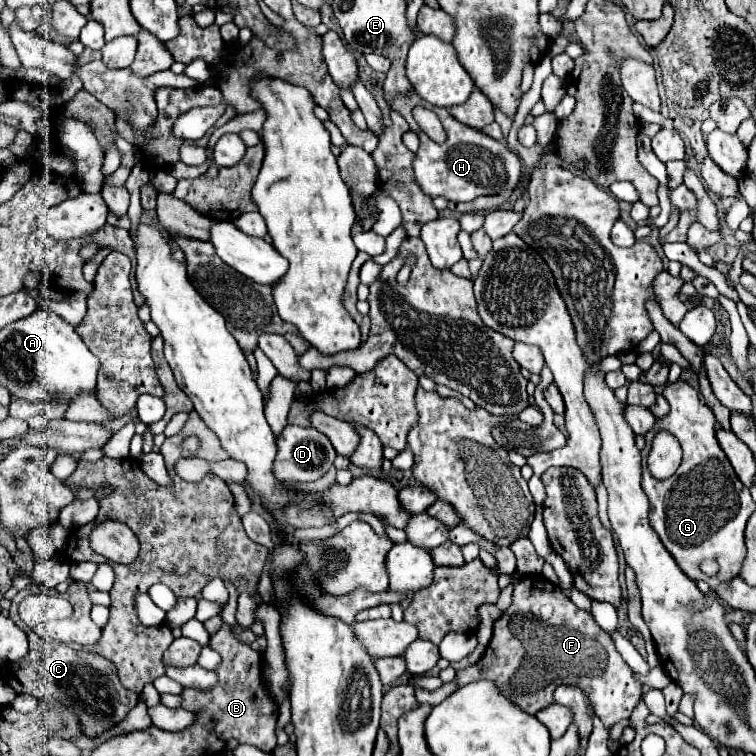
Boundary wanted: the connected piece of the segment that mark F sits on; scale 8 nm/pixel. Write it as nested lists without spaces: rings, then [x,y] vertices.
[[[542,573],[522,575],[520,581],[514,583],[514,603],[494,623],[494,635],[492,635],[492,641],[484,657],[476,665],[456,673],[456,681],[460,687],[472,681],[480,681],[480,679],[494,681],[506,697],[510,697],[516,705],[520,705],[526,713],[532,713],[532,715],[554,703],[554,689],[558,685],[564,685],[564,683],[576,685],[588,695],[590,703],[594,705],[596,715],[602,719],[608,731],[620,719],[628,719],[632,715],[632,709],[642,701],[642,695],[644,695],[642,683],[634,677],[634,671],[620,657],[618,649],[614,647],[612,637],[598,627],[592,613],[576,607],[562,593],[562,589],[550,583]]]

